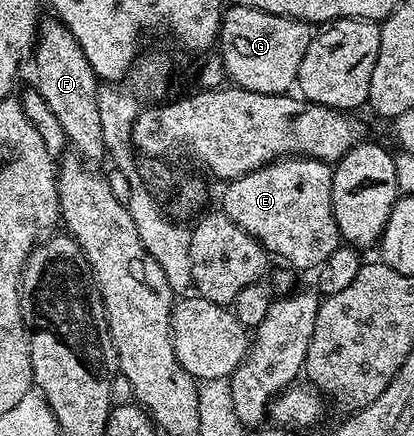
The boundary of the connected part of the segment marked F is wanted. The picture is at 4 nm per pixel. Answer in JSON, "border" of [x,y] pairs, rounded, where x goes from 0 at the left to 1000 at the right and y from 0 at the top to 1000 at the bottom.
{"border":[[[118,39],[99,44],[82,101],[77,154],[82,179],[92,186],[85,188],[87,202],[97,220],[106,220],[106,239],[126,248],[126,266],[145,275],[162,328],[200,365],[258,360],[261,346],[242,294],[242,181],[227,172],[222,147],[213,147],[213,128],[203,128],[184,83],[174,83],[169,67],[138,39]]]}

